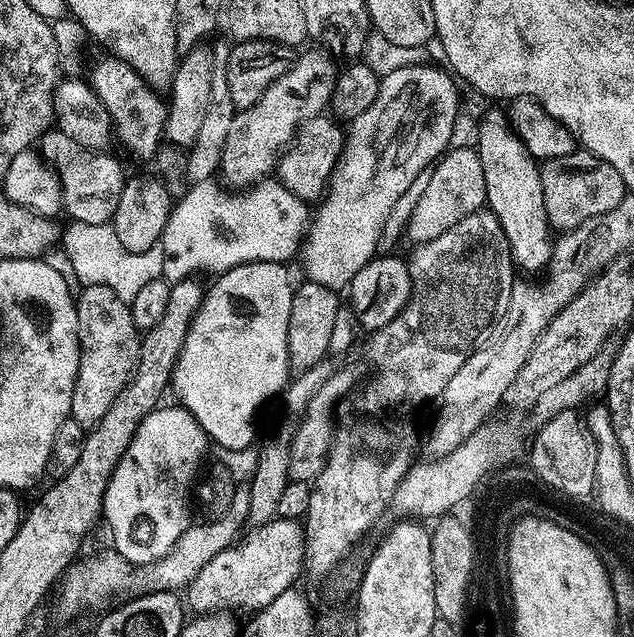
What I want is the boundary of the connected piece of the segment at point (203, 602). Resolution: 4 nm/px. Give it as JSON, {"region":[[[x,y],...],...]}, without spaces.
{"region":[[[276,518],[270,521],[269,524],[263,526],[262,528],[254,528],[244,537],[245,542],[243,544],[238,543],[236,546],[232,548],[228,548],[227,550],[220,551],[219,554],[215,554],[215,557],[211,558],[211,562],[207,562],[205,566],[203,566],[203,570],[196,575],[196,578],[192,581],[187,589],[187,595],[189,595],[189,600],[187,596],[187,602],[195,608],[194,611],[200,613],[206,613],[210,611],[218,611],[218,610],[234,610],[233,608],[245,608],[247,610],[251,610],[250,612],[259,612],[262,608],[265,608],[271,602],[275,600],[279,596],[279,594],[283,593],[285,590],[292,588],[296,585],[295,581],[300,572],[304,571],[304,561],[305,561],[305,533],[303,531],[302,525],[298,523],[296,519],[293,518]]]}

